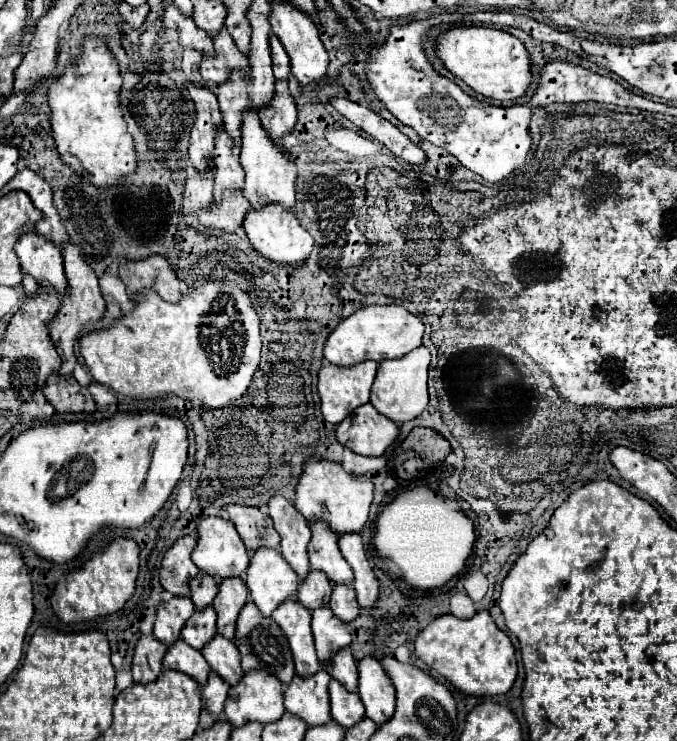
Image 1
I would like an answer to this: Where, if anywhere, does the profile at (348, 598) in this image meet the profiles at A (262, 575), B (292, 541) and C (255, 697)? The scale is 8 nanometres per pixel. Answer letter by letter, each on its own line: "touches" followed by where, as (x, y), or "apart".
A: apart
B: apart
C: apart

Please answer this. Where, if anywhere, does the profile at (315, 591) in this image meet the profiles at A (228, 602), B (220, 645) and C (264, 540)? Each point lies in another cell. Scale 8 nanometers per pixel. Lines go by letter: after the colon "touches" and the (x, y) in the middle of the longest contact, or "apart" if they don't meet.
A: apart
B: apart
C: apart

